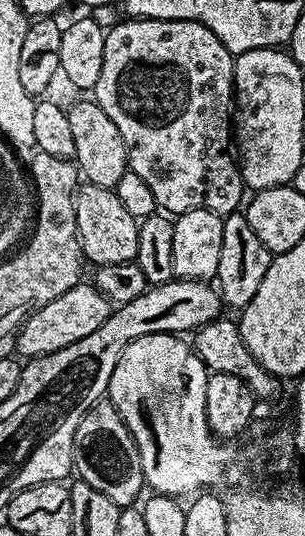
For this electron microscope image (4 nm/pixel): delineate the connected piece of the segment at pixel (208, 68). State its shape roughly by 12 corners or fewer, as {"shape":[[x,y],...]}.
{"shape":[[106,32],[94,100],[165,214],[237,212],[234,54]]}

